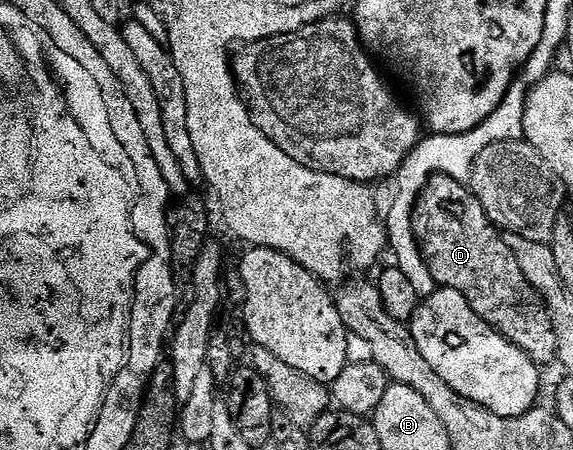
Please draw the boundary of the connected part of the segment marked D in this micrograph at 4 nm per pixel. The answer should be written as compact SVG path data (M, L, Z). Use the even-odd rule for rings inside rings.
M445 174L432 175L420 191L416 206L412 209L412 231L437 287L462 292L462 296L466 296L470 308L474 308L477 316L486 320L486 324L493 326L506 340L522 348L522 352L526 352L532 362L545 364L544 362L551 363L555 359L554 328L550 324L550 316L546 312L542 296L538 296L538 292L530 288L530 280L522 276L522 268L518 268L514 252L510 252L504 242L504 234L488 219L482 204L472 195L471 189L465 183Z

